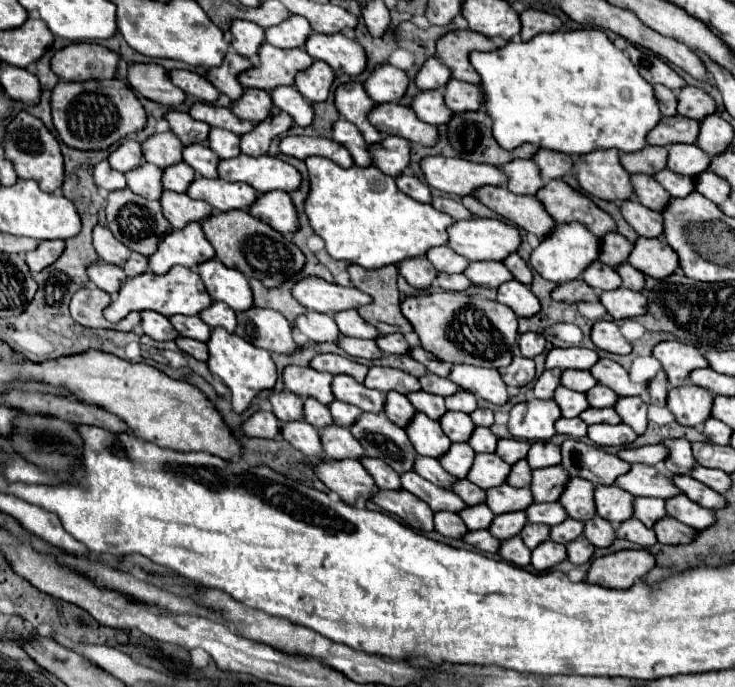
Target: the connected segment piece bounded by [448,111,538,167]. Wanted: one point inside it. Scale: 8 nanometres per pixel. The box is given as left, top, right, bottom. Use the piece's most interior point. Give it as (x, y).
(470, 134)

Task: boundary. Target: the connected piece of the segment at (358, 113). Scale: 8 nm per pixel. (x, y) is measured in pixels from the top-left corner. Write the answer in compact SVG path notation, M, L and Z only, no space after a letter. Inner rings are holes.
M350 81L350 83L338 85L334 93L334 101L336 101L338 113L360 129L368 145L380 141L380 133L366 119L366 113L374 107L374 101L366 95L362 83Z

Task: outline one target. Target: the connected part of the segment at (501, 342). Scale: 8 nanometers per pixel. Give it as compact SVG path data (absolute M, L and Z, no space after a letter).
M440 291L404 297L402 313L418 333L420 345L442 361L452 365L470 363L492 369L504 367L512 361L512 345L518 335L518 317L510 311L510 307L502 307L498 301L468 295L464 291Z

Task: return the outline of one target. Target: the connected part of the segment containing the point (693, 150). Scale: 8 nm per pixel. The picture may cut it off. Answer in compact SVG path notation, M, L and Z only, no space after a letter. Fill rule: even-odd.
M674 143L668 147L668 165L666 167L672 169L674 173L696 177L698 173L708 169L708 165L710 165L710 157L696 143L692 145Z

